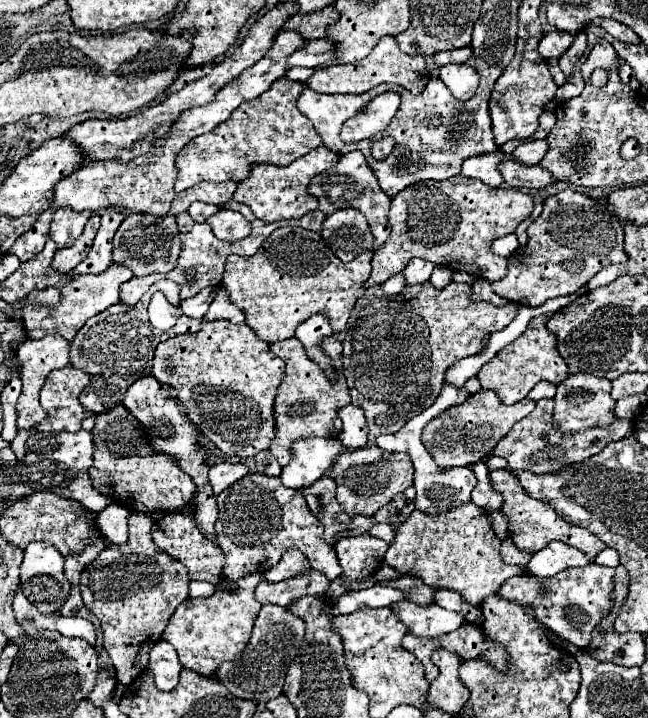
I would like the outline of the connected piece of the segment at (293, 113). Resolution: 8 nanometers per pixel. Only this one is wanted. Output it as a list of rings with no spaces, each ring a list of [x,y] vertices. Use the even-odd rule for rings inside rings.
[[[285,77],[277,79],[269,91],[253,101],[241,103],[227,121],[219,123],[213,131],[191,139],[176,157],[179,179],[175,191],[185,191],[199,181],[241,181],[249,175],[251,163],[271,163],[285,167],[295,159],[307,155],[311,149],[321,145],[313,123],[297,109],[295,101],[301,95],[303,83],[293,83]]]

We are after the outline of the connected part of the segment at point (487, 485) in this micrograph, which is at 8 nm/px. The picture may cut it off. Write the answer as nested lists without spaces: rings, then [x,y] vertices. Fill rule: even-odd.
[[[479,461],[471,467],[477,475],[477,485],[471,493],[471,501],[479,507],[491,507],[491,509],[499,509],[503,499],[501,499],[501,493],[495,491],[491,487],[491,481],[489,481],[489,475],[487,475],[487,469],[485,469],[485,463]]]

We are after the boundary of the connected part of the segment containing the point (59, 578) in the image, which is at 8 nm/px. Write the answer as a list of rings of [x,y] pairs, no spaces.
[[[29,543],[29,547],[25,549],[25,559],[21,563],[21,589],[25,597],[41,613],[45,615],[57,613],[71,591],[71,583],[63,573],[63,555],[55,547],[49,547],[47,543]]]

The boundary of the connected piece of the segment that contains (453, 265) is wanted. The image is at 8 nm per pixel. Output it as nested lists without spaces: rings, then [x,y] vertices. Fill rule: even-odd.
[[[461,175],[445,181],[415,183],[391,199],[391,235],[387,243],[373,251],[373,271],[363,287],[369,289],[385,283],[385,279],[397,275],[413,257],[453,271],[465,271],[479,279],[497,281],[505,277],[507,259],[493,255],[489,245],[493,239],[513,233],[531,211],[531,195],[513,187],[489,187],[477,179],[465,179]]]

